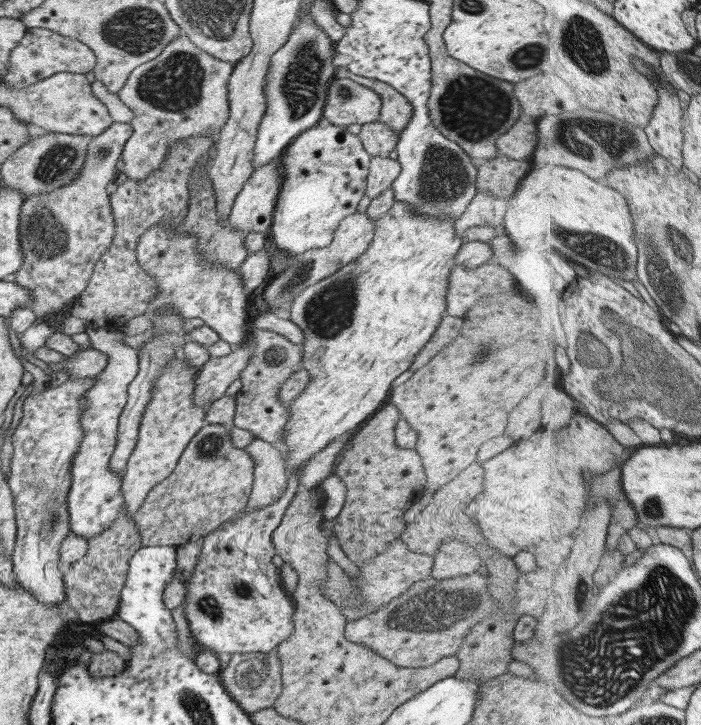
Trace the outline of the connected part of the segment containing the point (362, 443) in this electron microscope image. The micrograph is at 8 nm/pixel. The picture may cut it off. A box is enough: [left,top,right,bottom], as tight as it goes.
[333,403,427,566]

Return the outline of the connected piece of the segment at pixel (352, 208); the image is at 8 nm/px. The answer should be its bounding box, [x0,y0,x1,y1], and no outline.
[268,123,371,257]

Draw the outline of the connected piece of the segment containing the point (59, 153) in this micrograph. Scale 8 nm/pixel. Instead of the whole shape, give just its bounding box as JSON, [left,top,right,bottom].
[1,133,93,198]

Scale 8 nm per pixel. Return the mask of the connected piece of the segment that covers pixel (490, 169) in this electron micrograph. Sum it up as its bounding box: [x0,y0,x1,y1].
[476,154,533,196]

